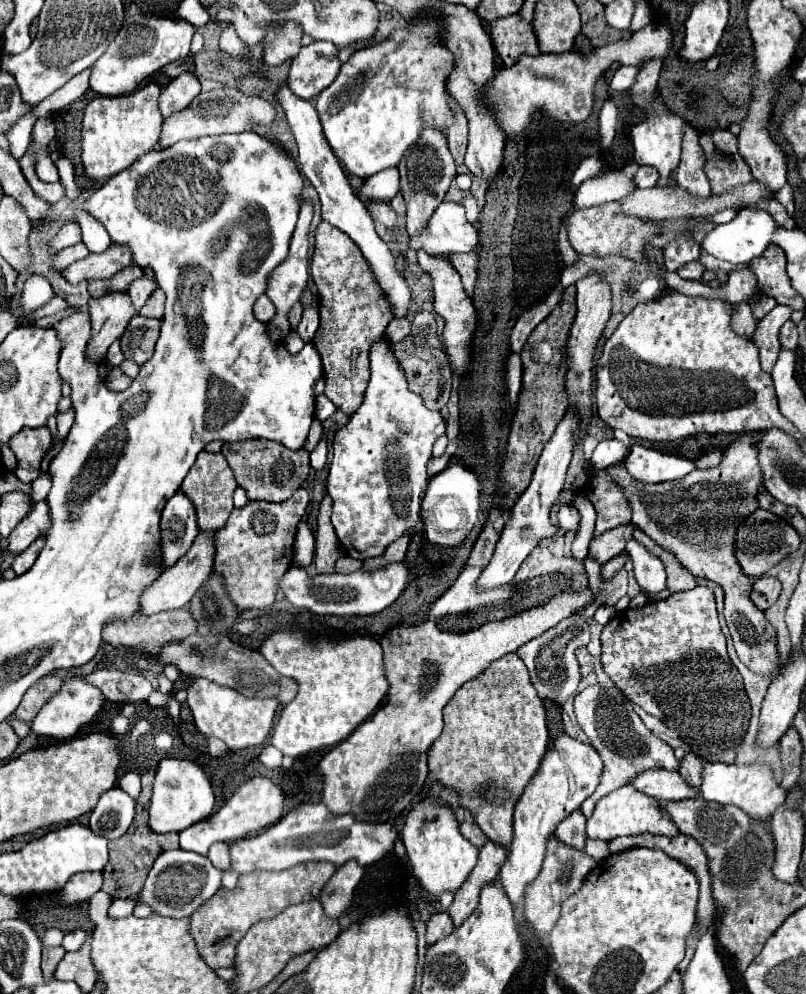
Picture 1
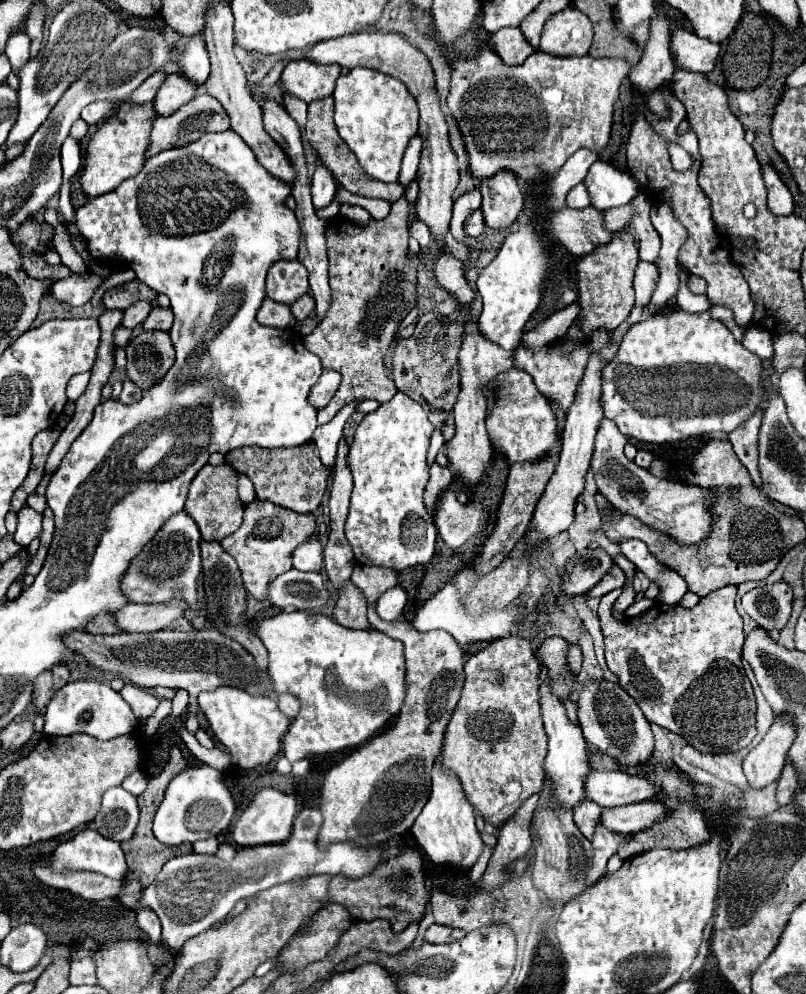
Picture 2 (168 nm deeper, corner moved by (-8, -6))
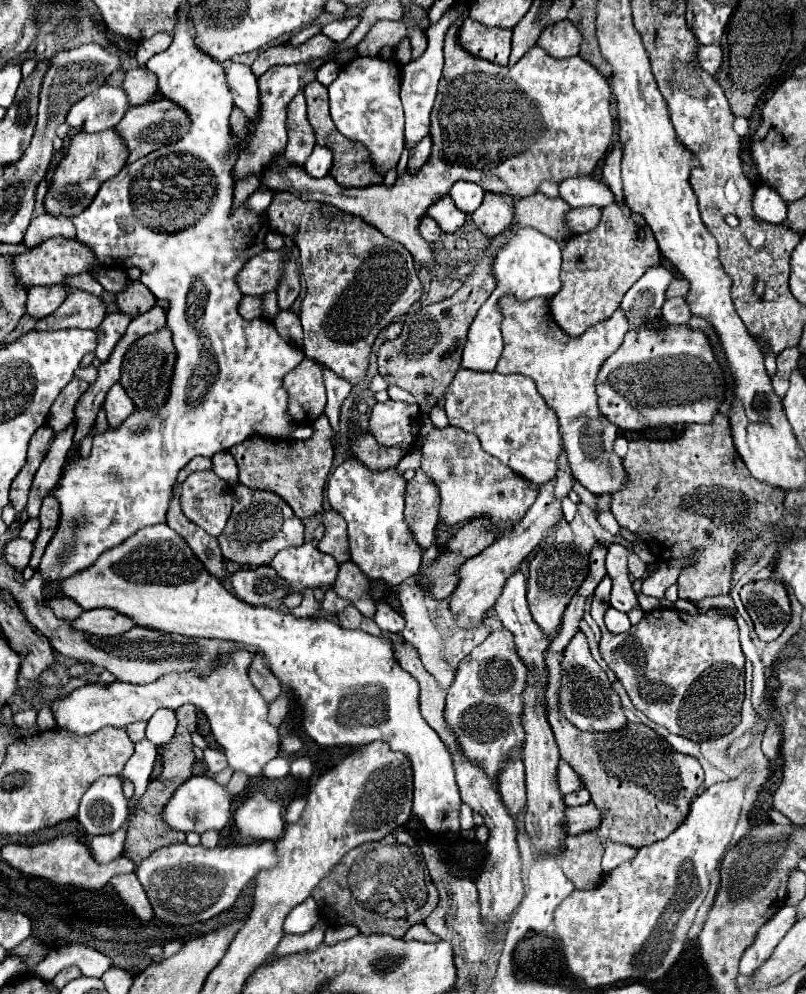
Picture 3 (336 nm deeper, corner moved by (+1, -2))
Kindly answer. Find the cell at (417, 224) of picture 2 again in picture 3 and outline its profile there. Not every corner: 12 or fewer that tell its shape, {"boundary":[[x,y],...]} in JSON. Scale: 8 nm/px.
{"boundary":[[430,216],[420,222],[420,234],[436,242],[442,230]]}

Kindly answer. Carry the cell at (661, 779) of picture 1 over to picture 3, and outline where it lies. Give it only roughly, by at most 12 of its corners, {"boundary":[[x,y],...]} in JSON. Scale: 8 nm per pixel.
{"boundary":[[564,760],[558,764],[558,790],[562,794],[584,788]]}

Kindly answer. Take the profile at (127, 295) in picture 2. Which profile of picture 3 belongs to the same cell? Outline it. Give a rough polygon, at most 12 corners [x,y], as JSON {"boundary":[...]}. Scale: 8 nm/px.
{"boundary":[[142,282],[118,294],[120,312],[136,318],[156,304]]}

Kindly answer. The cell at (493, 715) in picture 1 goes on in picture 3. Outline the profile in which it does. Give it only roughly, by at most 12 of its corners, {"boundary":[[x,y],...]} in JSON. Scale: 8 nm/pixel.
{"boundary":[[512,632],[460,662],[444,716],[494,780],[524,746]]}

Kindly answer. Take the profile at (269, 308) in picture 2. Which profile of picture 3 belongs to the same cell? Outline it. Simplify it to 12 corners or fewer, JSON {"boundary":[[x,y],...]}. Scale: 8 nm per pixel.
{"boundary":[[244,296],[238,312],[246,320],[262,316],[262,300]]}

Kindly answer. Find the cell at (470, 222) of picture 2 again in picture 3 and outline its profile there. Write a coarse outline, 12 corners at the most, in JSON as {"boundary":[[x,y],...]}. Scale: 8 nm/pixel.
{"boundary":[[450,196],[430,206],[444,232],[456,232],[466,222],[466,214],[456,208]]}

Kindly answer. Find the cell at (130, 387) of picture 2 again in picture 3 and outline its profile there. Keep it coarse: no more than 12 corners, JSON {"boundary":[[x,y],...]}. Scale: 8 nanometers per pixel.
{"boundary":[[120,384],[108,390],[108,426],[118,428],[134,412]]}

